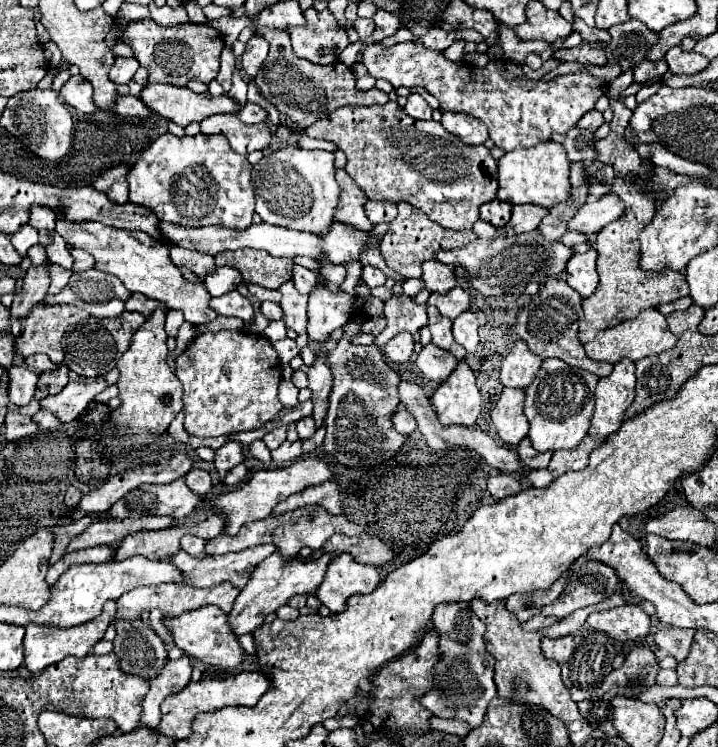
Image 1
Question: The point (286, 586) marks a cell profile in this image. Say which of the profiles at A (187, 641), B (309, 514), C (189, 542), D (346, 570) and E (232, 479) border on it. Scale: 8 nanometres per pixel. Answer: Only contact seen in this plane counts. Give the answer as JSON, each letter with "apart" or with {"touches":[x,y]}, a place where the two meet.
{"A":{"touches":[230,627]},"B":{"touches":[283,558]},"C":"apart","D":{"touches":[324,574]},"E":"apart"}

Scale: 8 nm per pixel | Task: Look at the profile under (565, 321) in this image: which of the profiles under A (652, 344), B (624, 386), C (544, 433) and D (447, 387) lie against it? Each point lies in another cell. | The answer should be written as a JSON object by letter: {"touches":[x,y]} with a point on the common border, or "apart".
{"A":{"touches":[595,360]},"B":{"touches":[608,374]},"C":{"touches":[573,366]},"D":"apart"}

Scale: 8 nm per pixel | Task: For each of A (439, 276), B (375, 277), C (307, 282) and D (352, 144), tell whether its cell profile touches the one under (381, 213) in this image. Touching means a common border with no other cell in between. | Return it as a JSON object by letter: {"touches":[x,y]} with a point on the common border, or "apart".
{"A":"apart","B":"apart","C":"apart","D":{"touches":[383,200]}}

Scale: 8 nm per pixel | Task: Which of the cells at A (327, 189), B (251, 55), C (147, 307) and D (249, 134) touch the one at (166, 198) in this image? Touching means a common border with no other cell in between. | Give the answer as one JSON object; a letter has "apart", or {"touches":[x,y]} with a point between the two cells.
{"A":{"touches":[253,188]},"B":"apart","C":"apart","D":{"touches":[228,142]}}

